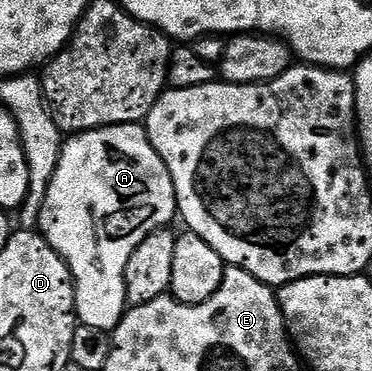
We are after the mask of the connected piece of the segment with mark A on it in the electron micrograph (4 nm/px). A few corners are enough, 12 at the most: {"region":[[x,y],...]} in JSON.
{"region":[[142,123],[72,135],[38,231],[79,324],[111,332],[127,267],[176,219]]}

